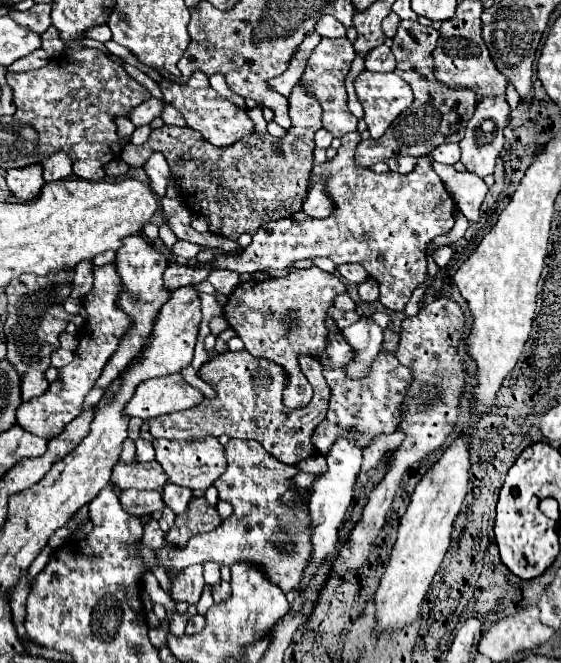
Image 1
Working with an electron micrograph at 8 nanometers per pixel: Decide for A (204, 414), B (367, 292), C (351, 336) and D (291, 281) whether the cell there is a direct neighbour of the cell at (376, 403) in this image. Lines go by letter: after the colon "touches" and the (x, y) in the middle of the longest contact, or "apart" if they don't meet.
A: touches (328, 402)
B: apart
C: touches (350, 359)
D: touches (325, 345)

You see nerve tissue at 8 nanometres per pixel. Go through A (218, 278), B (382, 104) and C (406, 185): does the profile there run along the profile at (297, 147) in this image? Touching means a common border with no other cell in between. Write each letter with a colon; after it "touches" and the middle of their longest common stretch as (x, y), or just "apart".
A: apart
B: apart
C: touches (275, 220)

